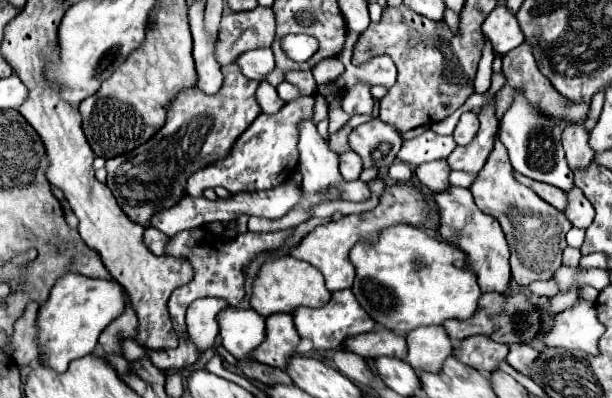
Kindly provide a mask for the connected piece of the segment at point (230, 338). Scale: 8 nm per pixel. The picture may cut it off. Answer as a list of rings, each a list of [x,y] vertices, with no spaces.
[[[226,308],[218,316],[220,338],[226,352],[230,352],[238,362],[254,360],[254,350],[264,342],[264,318],[256,310]]]

